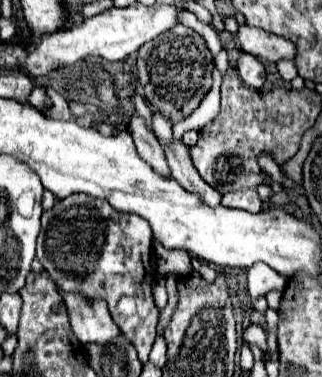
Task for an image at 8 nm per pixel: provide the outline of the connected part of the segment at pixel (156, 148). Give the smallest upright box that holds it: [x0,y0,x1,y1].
[129,114,171,176]

